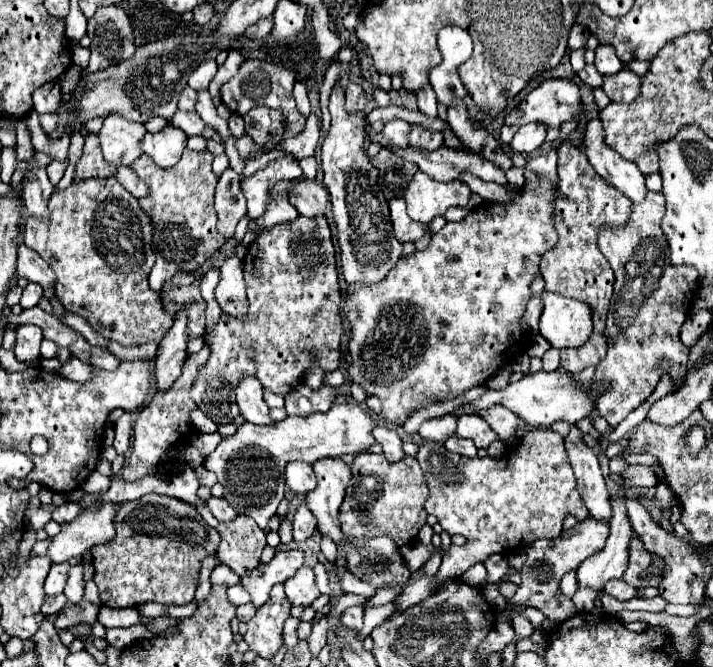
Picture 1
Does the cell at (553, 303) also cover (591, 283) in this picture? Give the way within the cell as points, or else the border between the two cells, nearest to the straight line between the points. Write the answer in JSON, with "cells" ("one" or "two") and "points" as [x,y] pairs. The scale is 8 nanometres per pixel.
{"cells":"two","points":[[545,289],[568,298],[573,298],[574,300],[581,300],[592,309],[593,330],[586,344],[579,348],[559,349]]}

